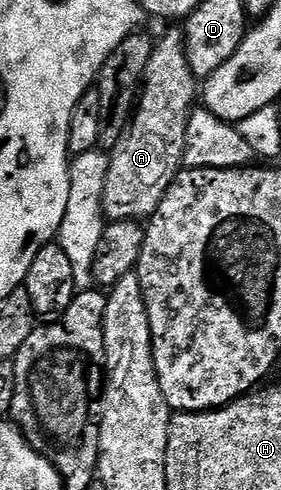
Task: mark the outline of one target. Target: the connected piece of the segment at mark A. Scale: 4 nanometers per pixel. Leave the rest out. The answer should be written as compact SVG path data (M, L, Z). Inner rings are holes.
M176 26L169 28L172 29L161 40L155 41L150 54L150 62L144 71L136 110L132 113L132 123L128 125L128 129L124 131L120 141L110 149L106 186L102 194L104 215L109 221L143 221L145 218L151 218L158 210L166 190L175 182L177 174L182 170L184 148L188 144L186 142L186 126L198 100L198 81L190 70L190 62L186 62L183 31Z

